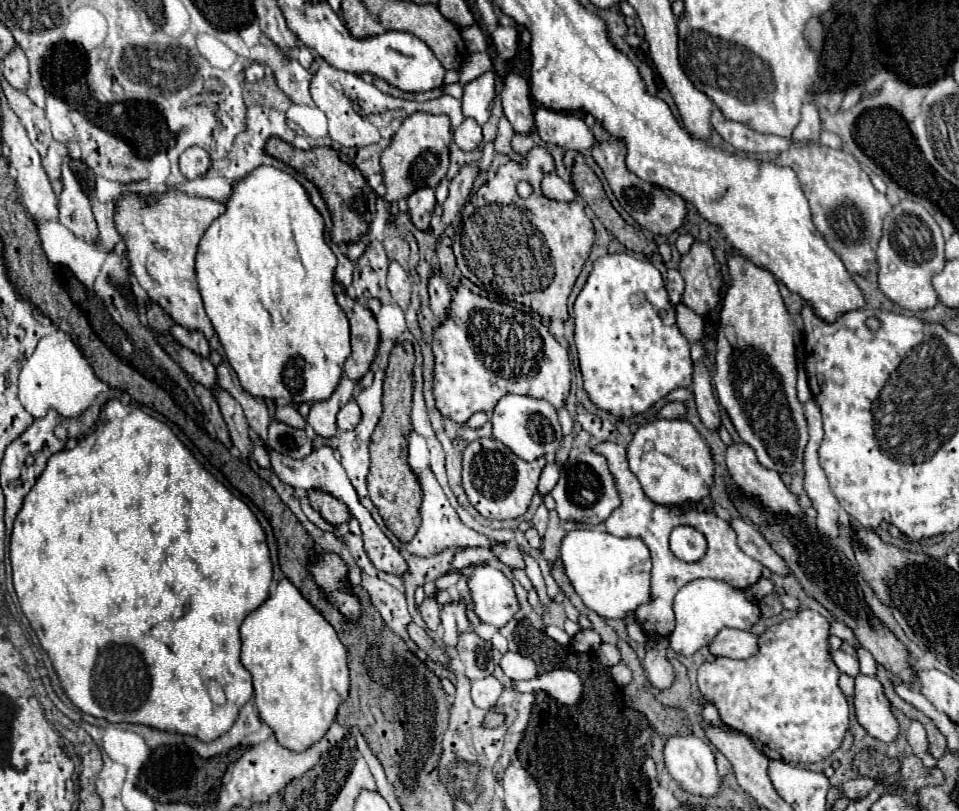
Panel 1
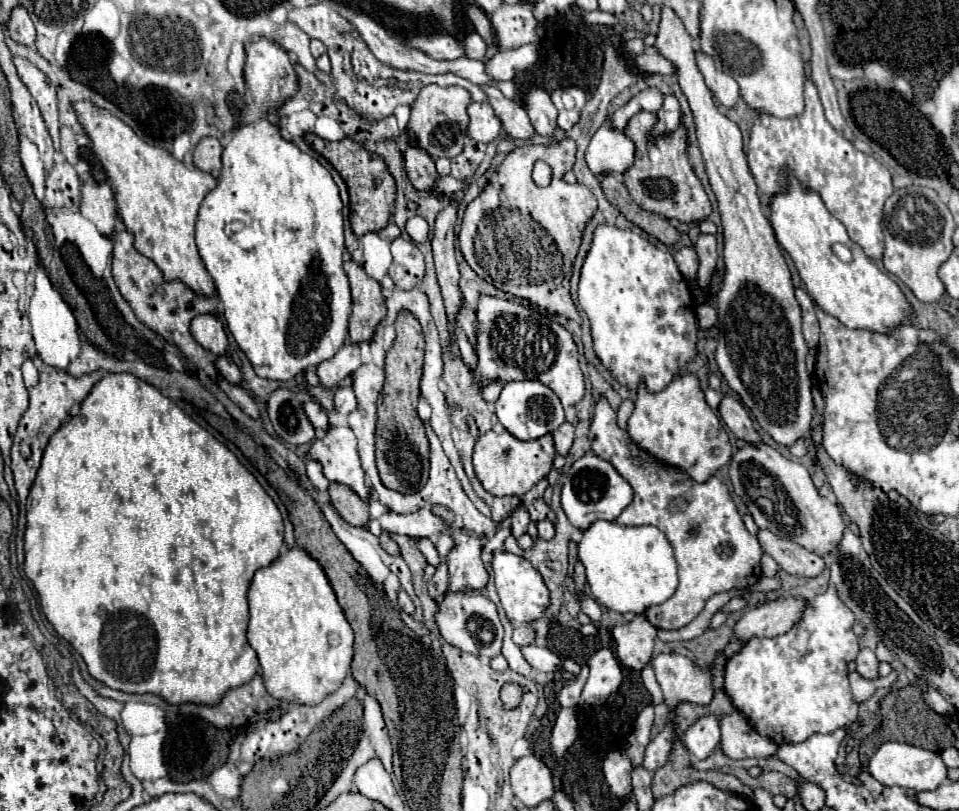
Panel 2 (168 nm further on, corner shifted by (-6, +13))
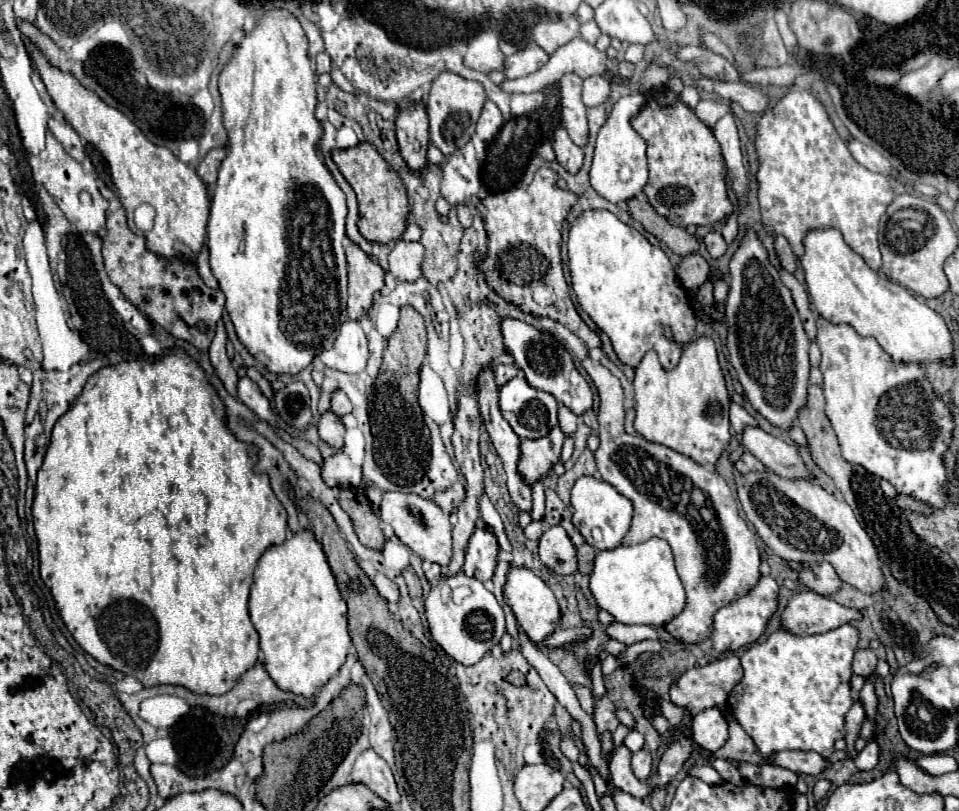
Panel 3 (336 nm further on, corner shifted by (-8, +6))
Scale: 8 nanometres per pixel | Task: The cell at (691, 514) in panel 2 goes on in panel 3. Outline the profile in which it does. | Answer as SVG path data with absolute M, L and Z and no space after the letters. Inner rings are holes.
M586 359L586 361L582 361L582 367L594 381L594 385L598 389L598 397L600 397L600 409L598 409L600 447L594 455L598 473L604 481L614 485L624 497L628 497L634 505L632 525L630 525L628 533L624 535L622 543L636 545L636 543L648 541L652 537L662 537L670 543L674 559L676 559L678 577L686 589L686 607L680 615L672 617L664 625L664 629L684 643L700 643L710 637L712 619L714 619L716 611L720 607L724 607L724 603L732 603L732 601L744 597L760 581L760 555L758 555L758 547L756 547L756 535L754 535L754 531L750 531L746 521L740 519L736 501L730 493L730 487L712 467L698 465L690 457L676 453L664 445L650 443L640 435L628 435L624 431L624 407L622 407L624 393L622 393L618 379L606 367L602 367L598 361ZM704 497L706 497L706 507L710 509L708 521L704 521Z

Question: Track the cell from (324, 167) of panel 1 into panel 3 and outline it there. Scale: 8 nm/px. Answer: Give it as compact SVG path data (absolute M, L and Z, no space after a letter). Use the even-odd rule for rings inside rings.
M370 143L356 145L350 149L334 149L332 159L338 165L340 173L356 191L358 209L360 209L358 229L364 235L364 239L376 241L376 243L398 241L406 229L408 201L406 201L406 193L396 171L384 161L384 157Z

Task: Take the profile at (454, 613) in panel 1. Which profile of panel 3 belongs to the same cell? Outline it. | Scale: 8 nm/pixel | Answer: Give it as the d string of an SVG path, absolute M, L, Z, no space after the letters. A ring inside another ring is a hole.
M476 529L468 541L468 551L464 559L464 575L488 581L496 569L498 543L490 529Z

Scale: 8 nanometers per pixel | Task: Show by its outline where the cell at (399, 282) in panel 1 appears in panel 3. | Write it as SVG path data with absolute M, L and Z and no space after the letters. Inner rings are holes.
M398 239L390 251L390 273L398 281L416 281L422 275L424 247L420 243L406 243Z

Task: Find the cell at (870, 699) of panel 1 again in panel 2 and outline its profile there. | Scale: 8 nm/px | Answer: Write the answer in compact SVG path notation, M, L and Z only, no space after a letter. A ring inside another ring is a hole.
M870 648L860 650L860 654L856 656L856 670L860 676L864 676L868 680L878 678L878 660L876 660L874 650L870 650Z

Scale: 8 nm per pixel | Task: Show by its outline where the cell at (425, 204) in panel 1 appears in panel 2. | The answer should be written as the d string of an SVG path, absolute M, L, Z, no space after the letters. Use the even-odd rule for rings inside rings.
M408 140L408 146L404 150L404 168L406 168L410 182L418 190L432 190L434 188L438 174L436 174L432 156L424 148L416 146L410 140Z

